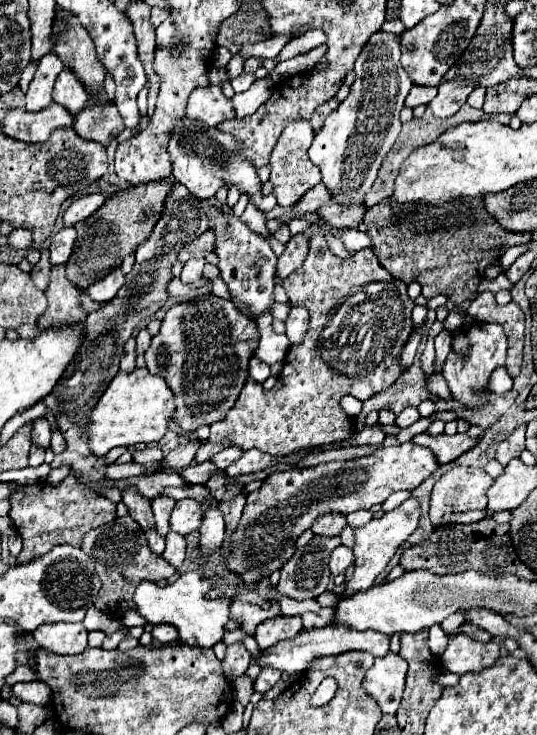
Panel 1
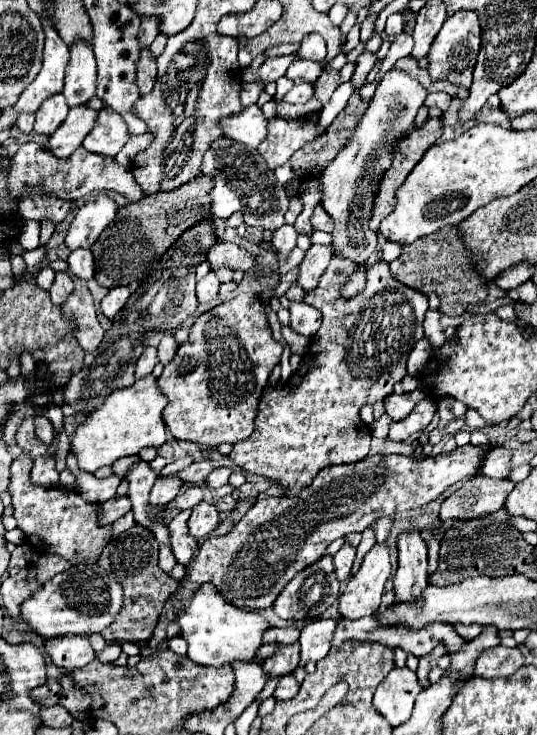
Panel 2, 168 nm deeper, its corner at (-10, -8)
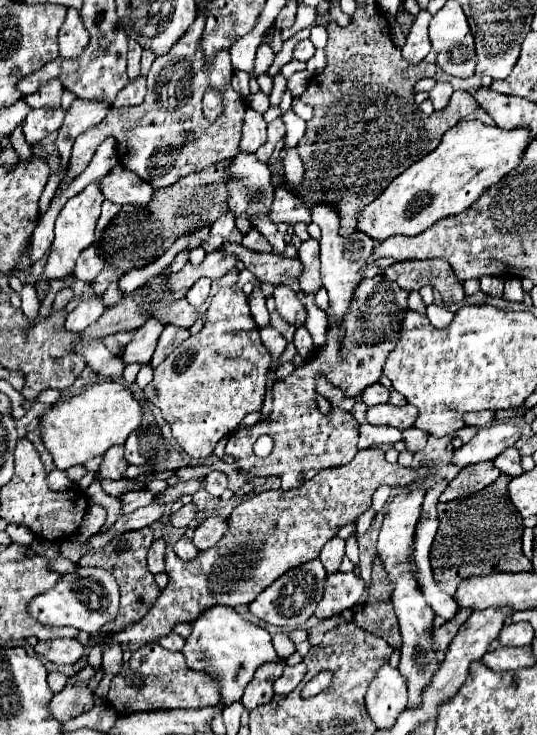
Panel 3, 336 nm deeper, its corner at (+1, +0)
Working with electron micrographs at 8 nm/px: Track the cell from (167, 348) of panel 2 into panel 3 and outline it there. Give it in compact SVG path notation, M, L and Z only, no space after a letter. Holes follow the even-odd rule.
M166 325L164 327L164 333L160 335L160 341L156 345L156 351L154 351L154 357L150 361L152 367L158 367L190 333L182 327L174 327L174 325Z

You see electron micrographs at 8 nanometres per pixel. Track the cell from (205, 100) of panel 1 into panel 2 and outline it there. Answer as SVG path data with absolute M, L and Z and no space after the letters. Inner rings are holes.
M257 105L245 107L239 117L227 117L221 123L225 137L239 141L251 149L257 149L259 143L267 137L267 119Z

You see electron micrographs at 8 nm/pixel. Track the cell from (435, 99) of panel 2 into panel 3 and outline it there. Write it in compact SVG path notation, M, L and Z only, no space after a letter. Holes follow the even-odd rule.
M436 81L436 85L432 87L432 91L428 93L428 99L432 101L432 105L434 105L434 109L444 109L446 107L446 103L448 103L448 99L450 99L450 95L452 95L452 87L450 87L450 83L446 83L446 81Z

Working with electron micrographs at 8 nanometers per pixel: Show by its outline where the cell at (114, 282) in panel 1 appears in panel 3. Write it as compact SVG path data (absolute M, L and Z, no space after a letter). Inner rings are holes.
M92 295L88 299L82 299L66 317L66 329L68 331L84 331L88 325L92 325L102 313L106 311L104 295Z

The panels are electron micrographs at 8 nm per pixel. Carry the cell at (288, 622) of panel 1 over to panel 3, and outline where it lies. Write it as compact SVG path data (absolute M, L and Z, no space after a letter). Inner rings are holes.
M280 659L280 661L276 661L276 665L268 663L268 665L262 665L260 669L256 669L254 679L246 685L244 697L242 697L242 705L244 705L248 711L254 709L256 705L268 703L268 701L274 697L272 683L282 675L284 667L286 667L286 661Z

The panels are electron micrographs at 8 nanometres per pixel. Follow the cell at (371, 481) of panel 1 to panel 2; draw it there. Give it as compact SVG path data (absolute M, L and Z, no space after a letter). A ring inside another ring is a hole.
M491 443L479 447L465 445L445 455L425 457L421 463L405 455L371 455L359 463L331 465L323 469L299 497L281 495L281 497L259 499L227 535L211 537L201 545L197 557L187 565L187 579L171 595L175 609L179 613L185 611L203 583L215 585L215 589L235 607L247 607L247 609L271 607L277 595L283 591L283 587L291 581L291 577L295 577L311 563L319 561L325 555L325 549L329 547L331 541L345 537L347 533L363 533L379 517L391 517L399 511L417 509L435 501L447 487L477 475L491 447L493 447Z

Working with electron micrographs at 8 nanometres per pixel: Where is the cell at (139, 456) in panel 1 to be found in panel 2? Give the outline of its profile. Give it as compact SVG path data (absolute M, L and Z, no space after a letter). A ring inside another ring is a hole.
M138 455L121 458L112 465L113 473L118 477L124 478L129 469L140 461L141 459Z

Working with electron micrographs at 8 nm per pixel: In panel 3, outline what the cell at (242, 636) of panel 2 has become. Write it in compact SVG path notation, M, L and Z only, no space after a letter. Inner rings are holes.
M226 605L204 609L204 613L200 613L196 621L190 621L190 629L192 633L186 639L186 645L182 649L182 655L186 657L186 665L190 669L208 671L224 681L222 695L220 695L220 701L224 705L242 699L244 687L250 683L254 671L262 663L280 659L272 647L270 633L264 627L246 621L236 609Z

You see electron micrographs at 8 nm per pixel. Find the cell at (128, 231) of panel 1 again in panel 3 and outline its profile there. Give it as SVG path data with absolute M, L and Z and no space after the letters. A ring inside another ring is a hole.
M220 161L200 173L190 173L188 177L182 177L180 181L176 181L176 185L170 185L168 189L156 189L154 199L146 207L124 205L120 209L120 215L116 215L108 223L108 227L96 243L96 249L100 251L100 257L104 257L106 267L114 271L120 269L122 273L126 273L134 267L154 263L160 255L164 255L170 249L170 245L180 235L192 231L194 227L210 225L220 215L228 213L224 185L226 165L228 161Z

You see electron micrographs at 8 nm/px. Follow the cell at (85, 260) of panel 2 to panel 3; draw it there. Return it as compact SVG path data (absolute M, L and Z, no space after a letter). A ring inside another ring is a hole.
M90 245L88 249L84 249L84 253L80 253L80 259L76 259L76 269L72 273L84 283L92 283L102 269L104 269L104 261L102 257L98 257L96 247Z

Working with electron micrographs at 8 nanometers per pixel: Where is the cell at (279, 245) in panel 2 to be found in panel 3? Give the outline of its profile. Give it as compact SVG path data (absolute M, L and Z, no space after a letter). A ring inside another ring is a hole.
M252 229L248 235L244 235L242 245L252 249L252 251L270 251L270 253L276 253L276 251L272 251L272 245L268 245L266 237L262 233L258 233L256 229Z

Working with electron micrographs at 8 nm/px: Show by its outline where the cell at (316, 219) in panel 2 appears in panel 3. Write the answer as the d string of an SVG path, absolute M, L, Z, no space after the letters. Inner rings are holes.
M276 187L276 193L274 193L274 203L272 203L272 209L270 209L270 219L274 223L288 223L288 225L294 225L298 221L304 221L306 225L312 223L312 217L310 217L310 209L302 203L302 199L288 191L286 187Z

